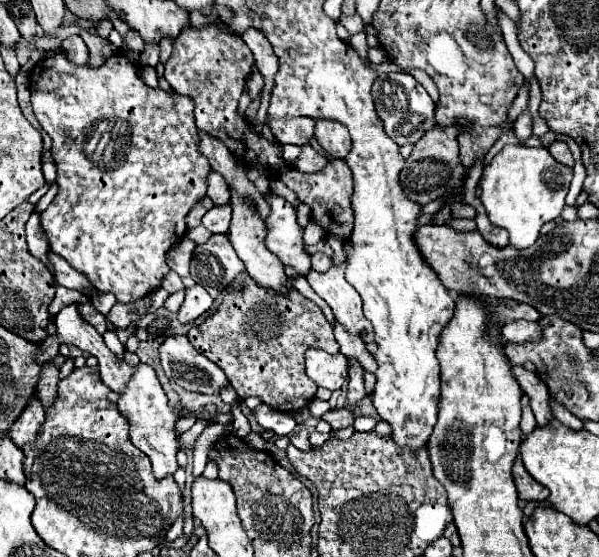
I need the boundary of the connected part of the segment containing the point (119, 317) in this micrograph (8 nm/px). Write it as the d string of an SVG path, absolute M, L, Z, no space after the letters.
M114 304L112 306L112 310L108 312L108 320L116 326L116 328L126 328L126 326L130 326L132 322L136 322L136 320L140 320L140 316L142 314L132 314L132 308L134 308L134 304Z

